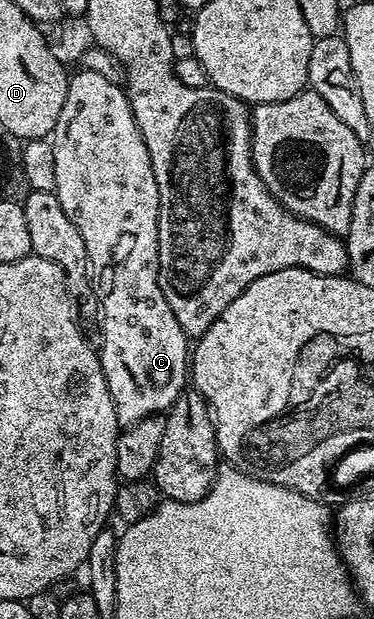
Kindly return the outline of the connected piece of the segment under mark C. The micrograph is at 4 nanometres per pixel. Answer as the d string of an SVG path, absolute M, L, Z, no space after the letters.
M86 70L72 75L67 82L65 106L61 106L61 118L57 118L57 126L50 137L53 146L53 163L57 165L57 186L55 196L61 202L61 210L69 214L69 222L81 230L81 238L85 238L85 250L93 273L93 296L99 299L99 316L103 319L103 345L97 351L101 370L105 374L105 382L109 386L109 394L113 398L115 413L120 425L130 426L141 422L147 416L166 413L175 405L175 400L189 384L189 338L181 330L181 324L165 302L165 294L161 294L159 285L159 195L157 194L157 178L153 178L153 166L149 162L149 150L145 150L145 142L141 138L141 130L133 118L133 110L127 101L127 93L119 84L109 82L105 74L97 74Z

